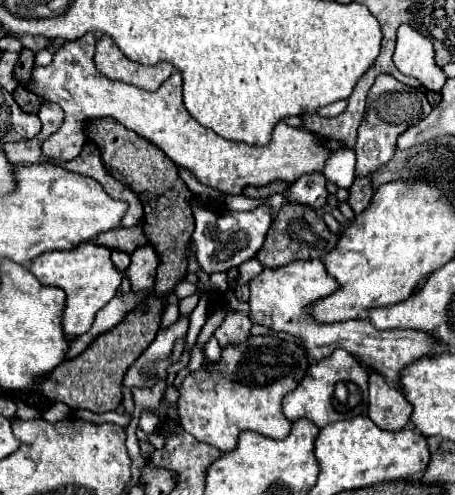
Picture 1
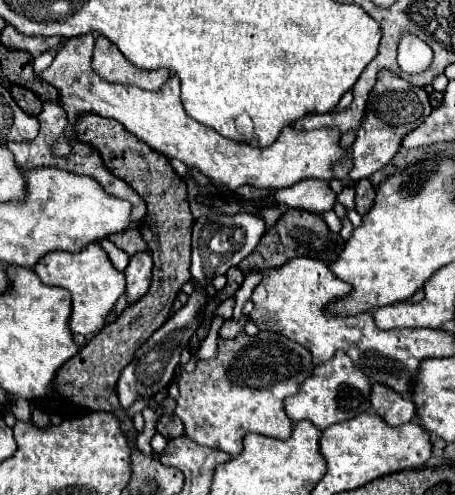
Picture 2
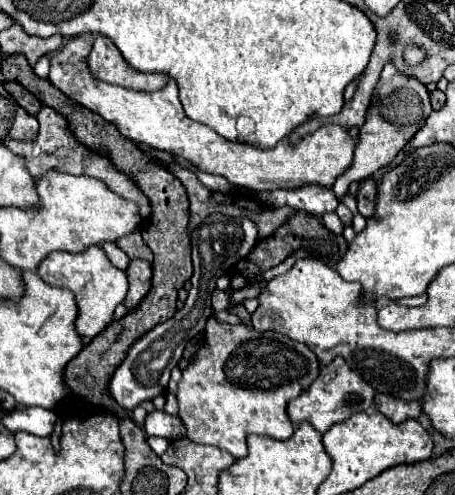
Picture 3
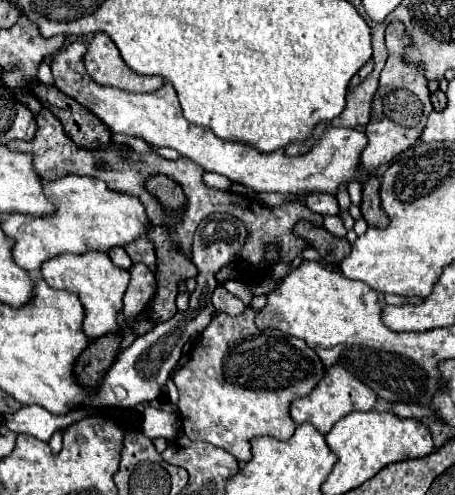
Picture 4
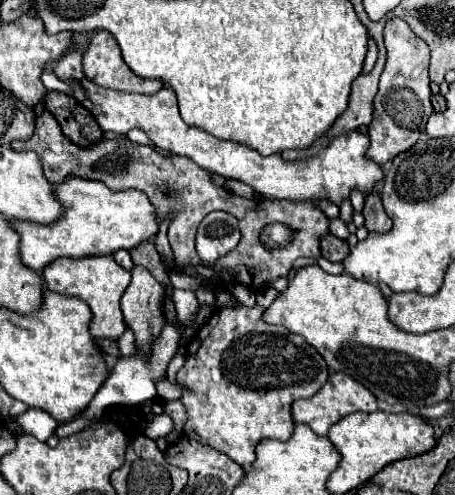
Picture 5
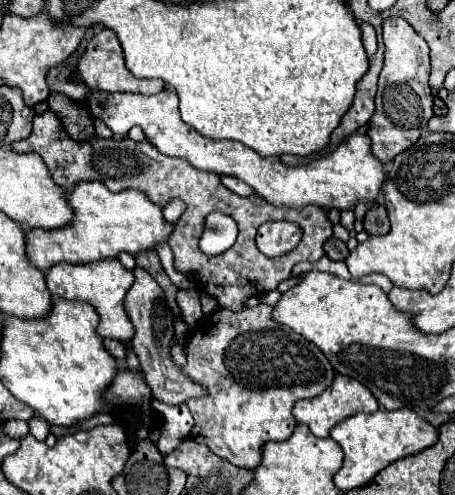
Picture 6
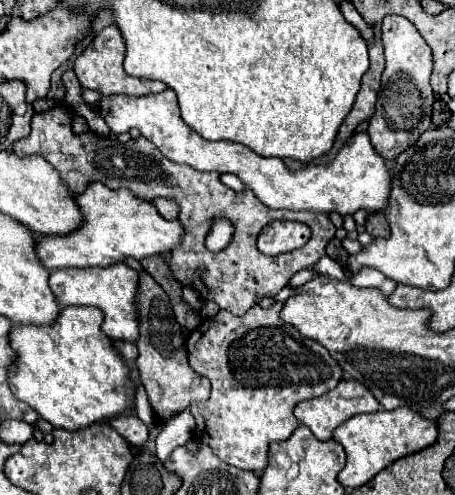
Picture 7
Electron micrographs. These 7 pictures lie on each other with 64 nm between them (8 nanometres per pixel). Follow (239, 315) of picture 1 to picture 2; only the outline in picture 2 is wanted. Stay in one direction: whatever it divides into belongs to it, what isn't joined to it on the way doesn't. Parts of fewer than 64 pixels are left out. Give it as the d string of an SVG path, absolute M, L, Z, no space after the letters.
M230 318L230 320L226 320L222 326L220 326L220 330L218 330L218 336L224 336L226 340L232 340L232 336L238 336L240 332L244 332L244 326L246 326L246 318L240 318L240 320L234 320L234 318Z

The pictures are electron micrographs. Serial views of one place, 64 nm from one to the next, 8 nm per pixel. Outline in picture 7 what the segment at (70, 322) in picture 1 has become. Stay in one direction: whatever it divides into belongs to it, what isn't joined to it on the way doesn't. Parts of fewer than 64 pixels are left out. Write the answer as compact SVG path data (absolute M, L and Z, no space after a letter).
M112 264L112 268L58 268L50 272L50 290L58 304L90 304L104 312L102 332L112 340L136 342L138 320L134 296L138 288L138 272L126 264Z

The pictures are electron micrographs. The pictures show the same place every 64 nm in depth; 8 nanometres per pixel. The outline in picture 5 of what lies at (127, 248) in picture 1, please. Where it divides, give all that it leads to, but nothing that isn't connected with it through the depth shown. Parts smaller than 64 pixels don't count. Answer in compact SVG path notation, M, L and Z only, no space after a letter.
M146 240L144 244L138 244L136 248L132 248L130 256L132 256L132 262L134 262L134 264L140 264L140 266L148 268L150 274L152 274L162 286L164 286L164 284L166 284L166 286L170 284L168 274L166 274L164 266L162 266L160 254L158 254L158 250L156 250L156 246L154 246L152 240Z

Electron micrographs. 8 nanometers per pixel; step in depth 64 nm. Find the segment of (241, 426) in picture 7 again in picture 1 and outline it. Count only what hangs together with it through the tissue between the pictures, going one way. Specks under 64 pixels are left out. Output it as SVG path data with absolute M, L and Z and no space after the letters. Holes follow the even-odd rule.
M252 336L240 346L222 350L222 358L208 370L200 368L184 378L178 392L180 424L196 440L216 446L222 452L236 448L238 434L254 430L268 438L286 438L290 420L282 412L282 398L292 392L308 368L306 352L280 336ZM232 428L240 432L232 432Z

